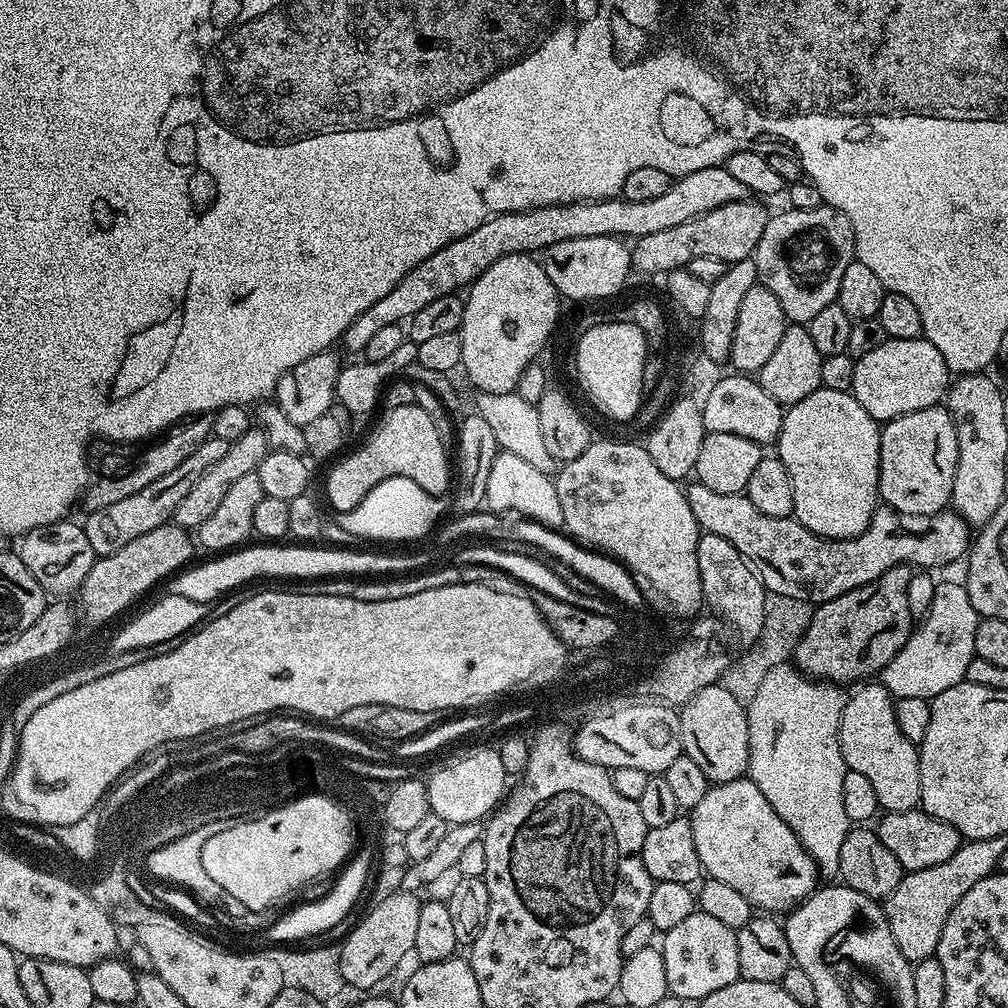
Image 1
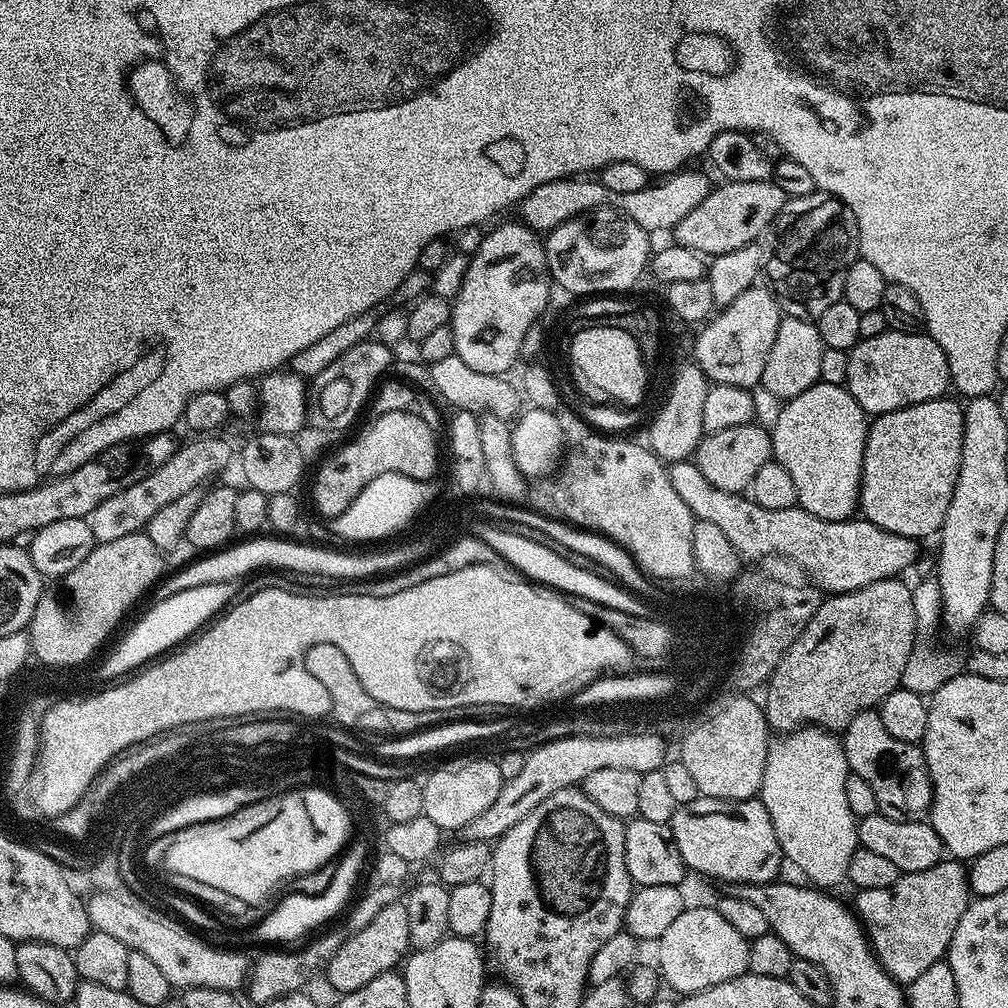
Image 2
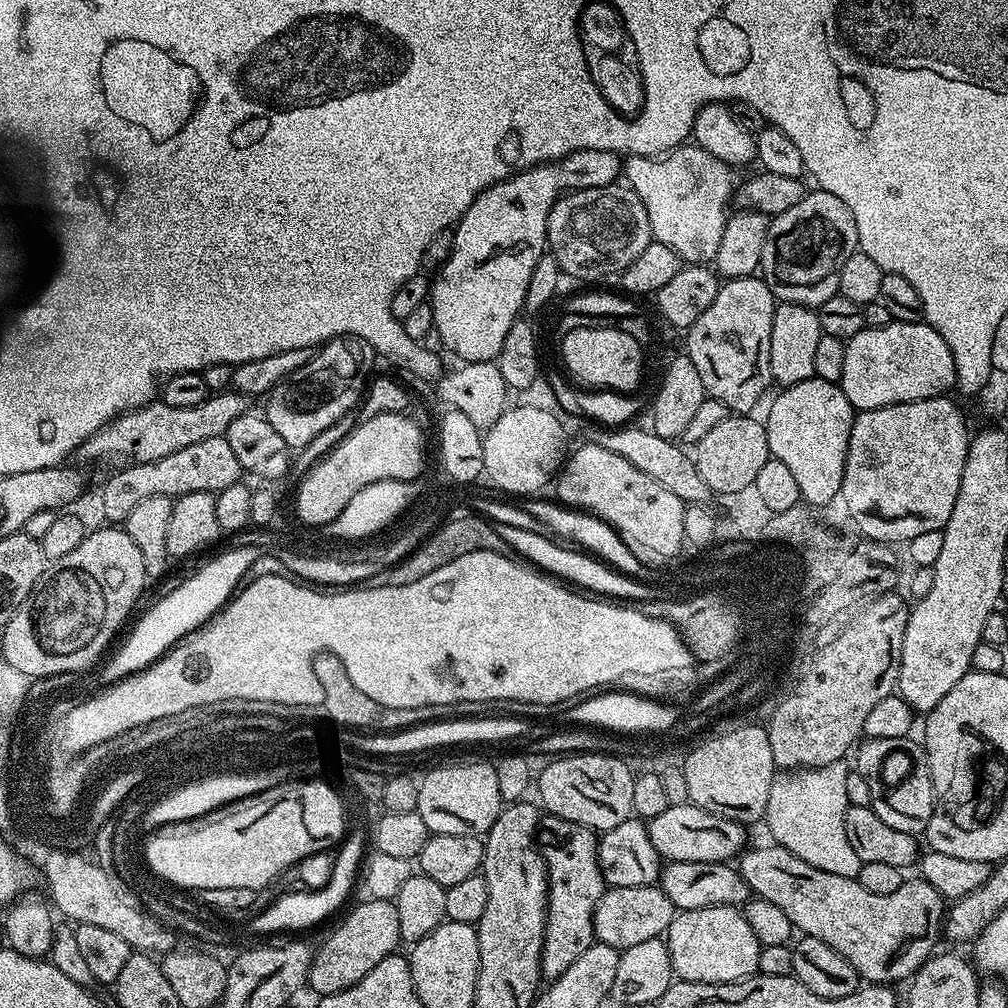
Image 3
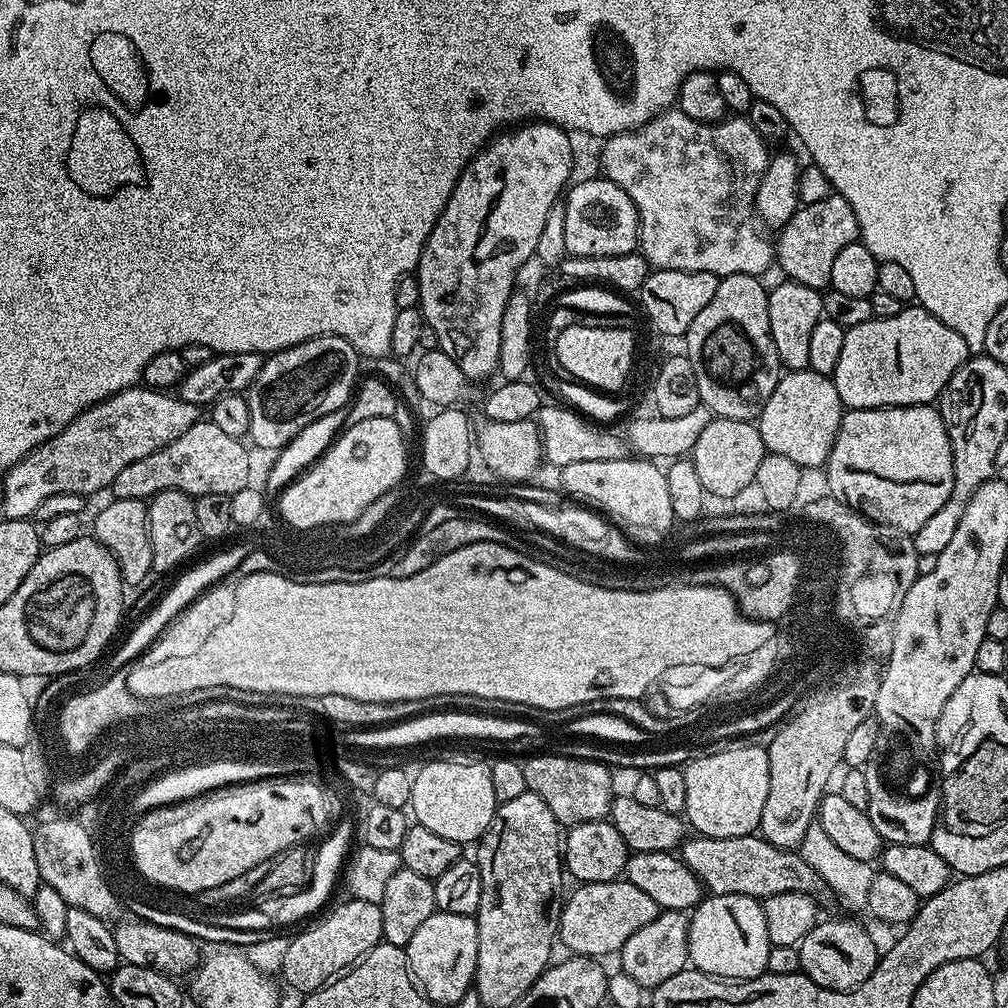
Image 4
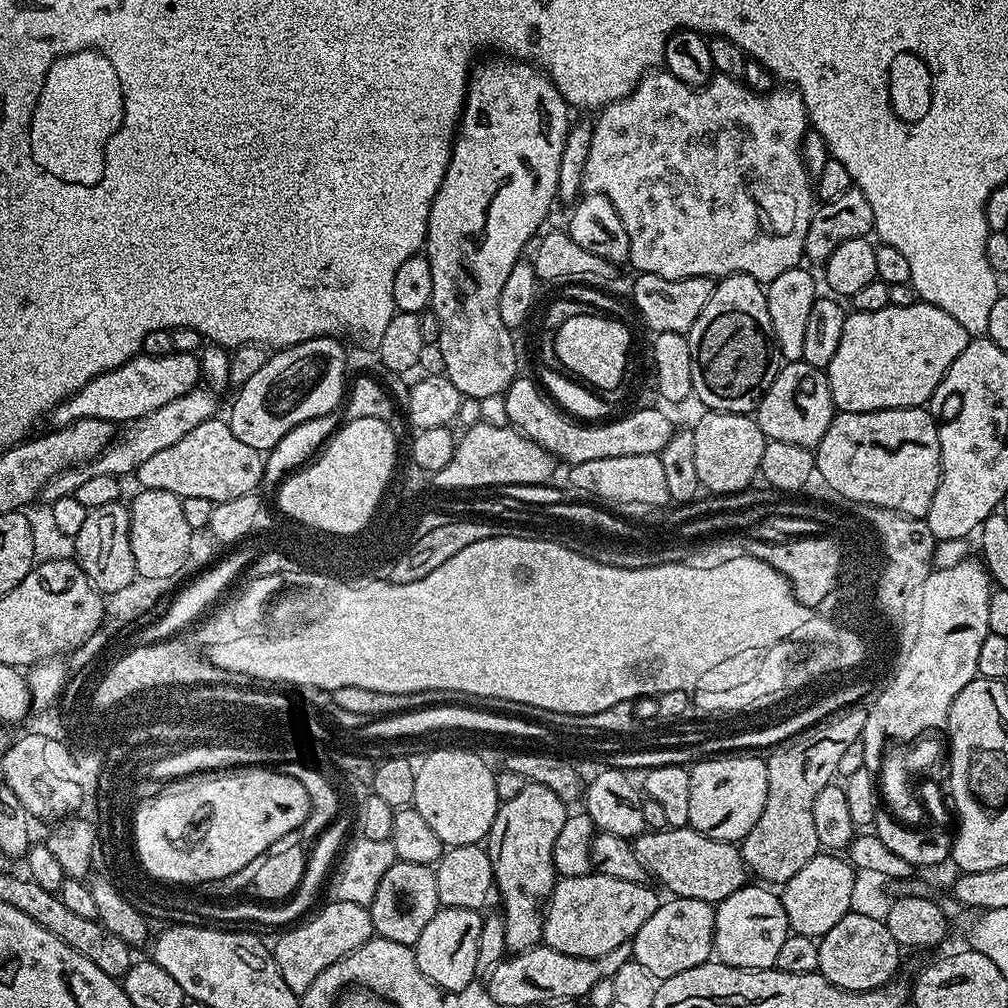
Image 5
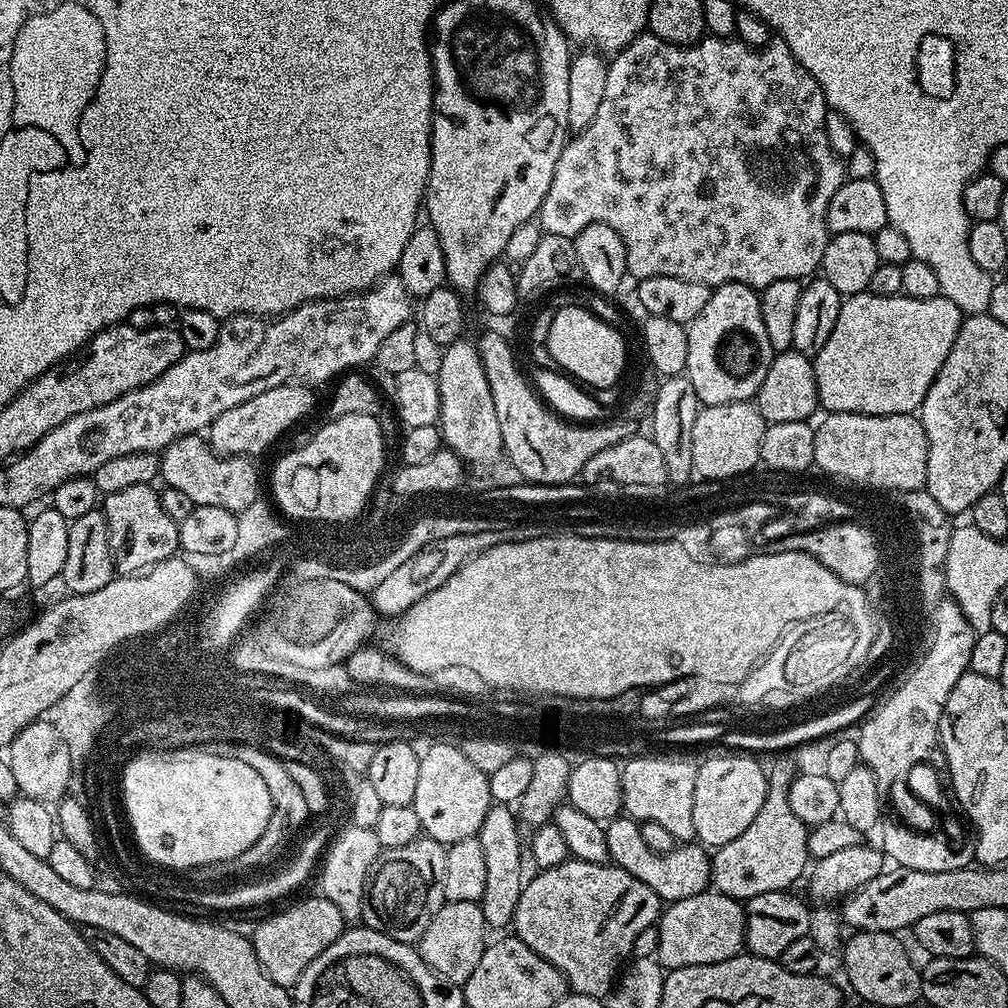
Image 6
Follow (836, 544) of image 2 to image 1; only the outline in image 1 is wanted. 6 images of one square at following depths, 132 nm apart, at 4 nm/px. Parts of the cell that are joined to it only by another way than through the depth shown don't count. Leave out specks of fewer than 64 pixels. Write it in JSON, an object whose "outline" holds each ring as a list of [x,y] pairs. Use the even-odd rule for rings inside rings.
{"outline":[[[692,482],[692,485],[687,485],[686,495],[698,526],[707,534],[718,534],[718,538],[726,538],[726,542],[730,542],[730,546],[734,546],[734,550],[738,550],[738,554],[742,554],[745,562],[755,570],[756,576],[769,593],[804,599],[812,605],[825,604],[858,586],[866,586],[866,582],[874,582],[874,578],[886,574],[886,570],[890,570],[895,564],[915,566],[920,570],[935,570],[934,568],[952,564],[955,560],[963,561],[970,548],[970,525],[955,510],[936,512],[932,516],[904,516],[893,508],[880,506],[862,534],[845,540],[827,540],[825,536],[806,530],[806,526],[799,524],[792,516],[770,518],[770,514],[762,514],[762,510],[758,510],[758,506],[754,506],[754,502],[750,502],[746,494],[718,494],[715,490],[710,490],[710,486]]]}

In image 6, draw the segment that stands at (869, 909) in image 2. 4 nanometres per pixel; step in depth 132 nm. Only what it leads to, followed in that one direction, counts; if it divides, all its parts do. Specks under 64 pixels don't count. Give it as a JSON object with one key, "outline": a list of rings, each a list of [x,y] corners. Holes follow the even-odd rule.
{"outline":[[[621,814],[615,820],[607,821],[604,829],[608,858],[616,867],[634,874],[638,882],[646,882],[662,902],[694,898],[694,894],[709,891],[712,879],[712,862],[709,853],[699,843],[680,842],[669,852],[655,852],[642,842],[640,824],[627,814]]]}

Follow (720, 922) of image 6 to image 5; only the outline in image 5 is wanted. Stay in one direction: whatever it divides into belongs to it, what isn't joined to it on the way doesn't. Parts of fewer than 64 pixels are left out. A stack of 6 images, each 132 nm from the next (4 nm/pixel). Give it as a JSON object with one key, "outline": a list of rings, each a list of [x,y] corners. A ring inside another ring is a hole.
{"outline":[[[668,898],[659,908],[642,922],[642,930],[632,937],[632,958],[644,967],[652,978],[659,982],[682,974],[682,970],[694,970],[694,966],[709,963],[714,949],[714,918],[716,910],[713,905],[698,898]]]}

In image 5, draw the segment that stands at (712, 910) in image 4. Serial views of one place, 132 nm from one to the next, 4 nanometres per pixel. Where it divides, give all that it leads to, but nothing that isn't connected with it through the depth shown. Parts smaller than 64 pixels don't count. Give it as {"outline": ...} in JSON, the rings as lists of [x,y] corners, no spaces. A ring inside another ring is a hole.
{"outline":[[[749,882],[722,903],[715,905],[714,956],[719,963],[735,968],[774,968],[778,950],[790,934],[786,910],[771,887]],[[760,887],[760,888],[759,888]],[[772,892],[773,893],[772,893]]]}

